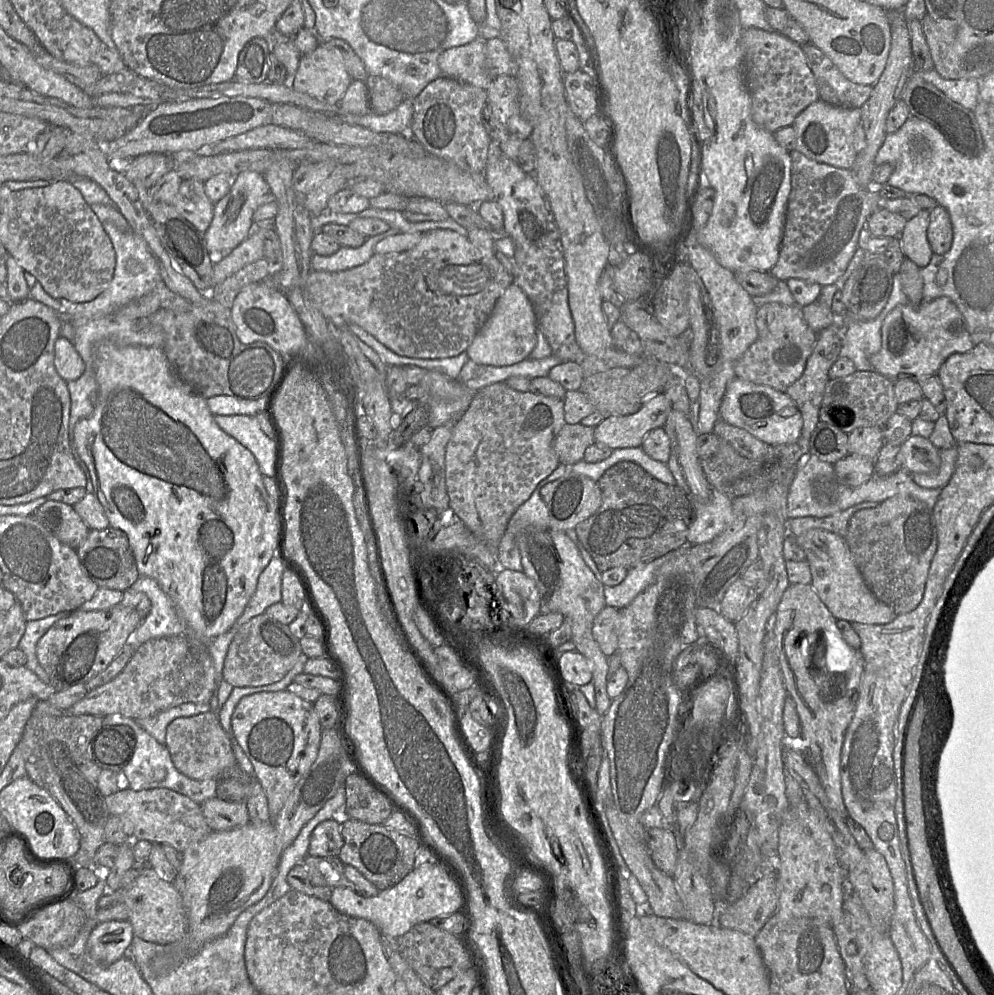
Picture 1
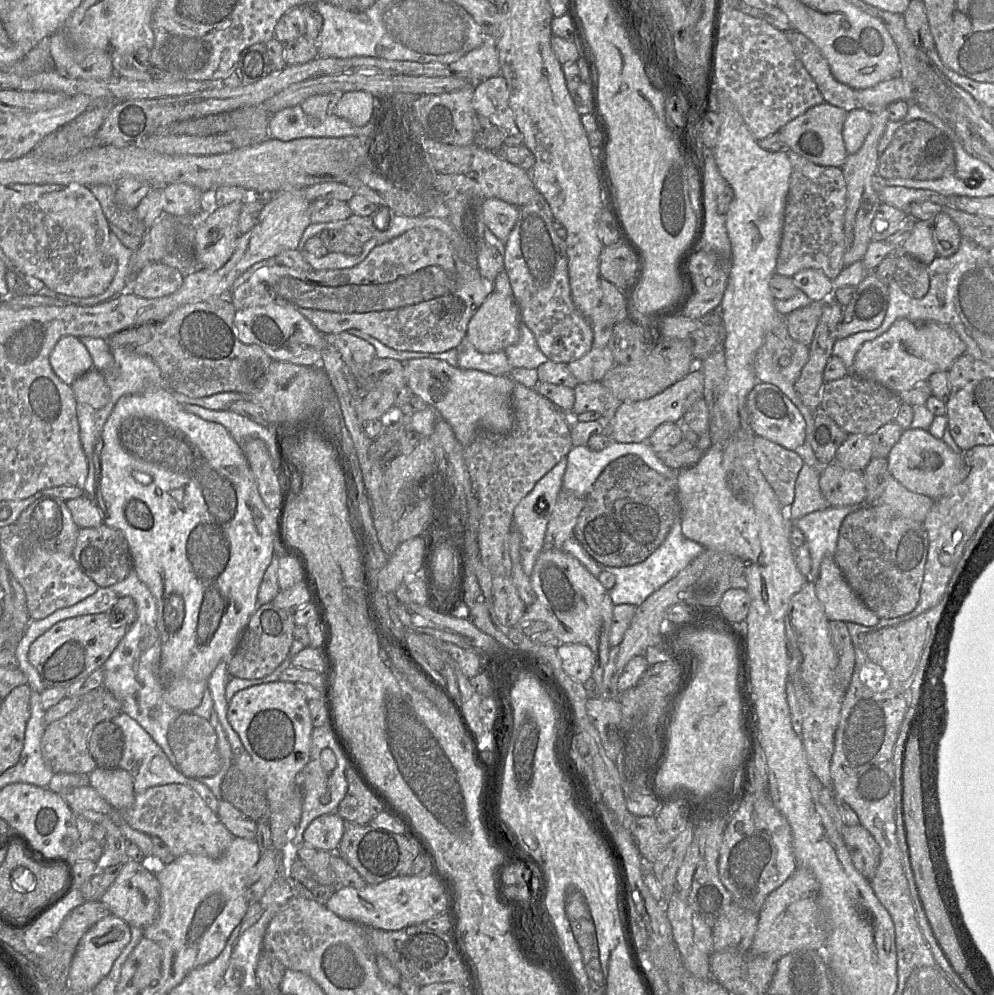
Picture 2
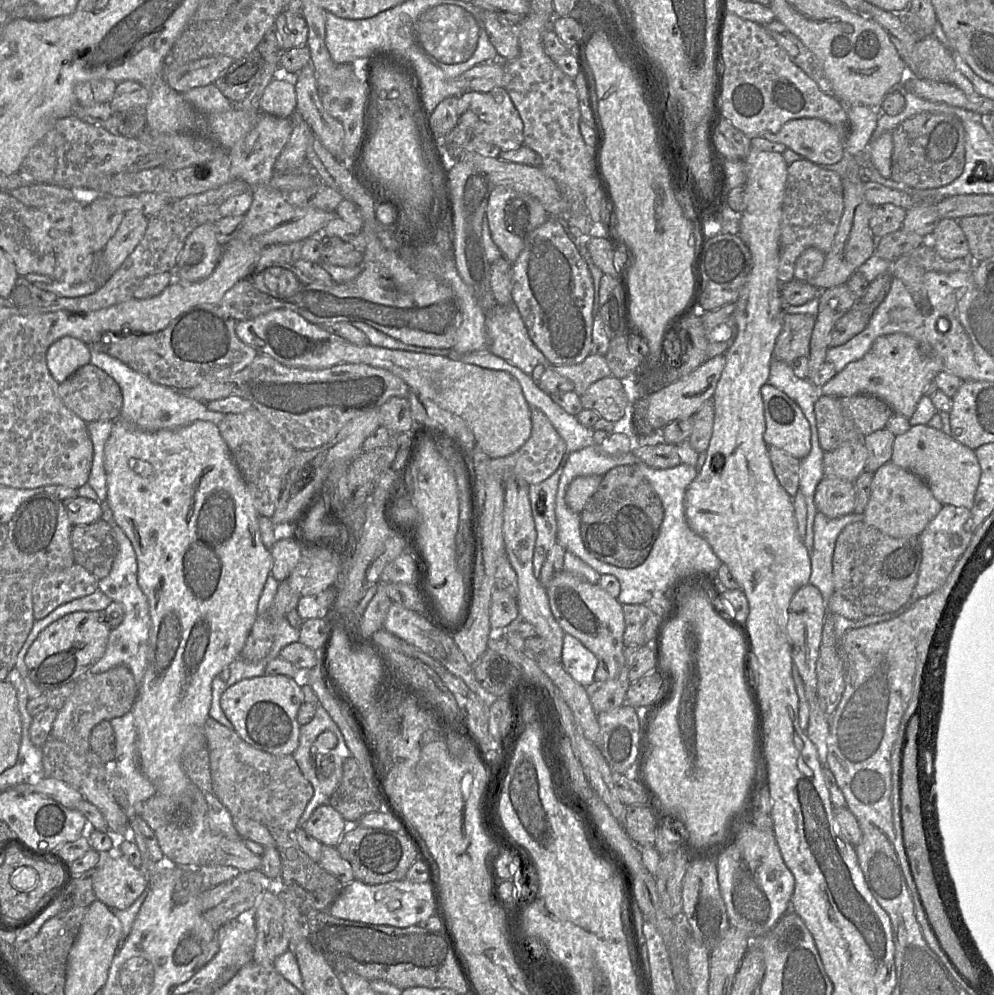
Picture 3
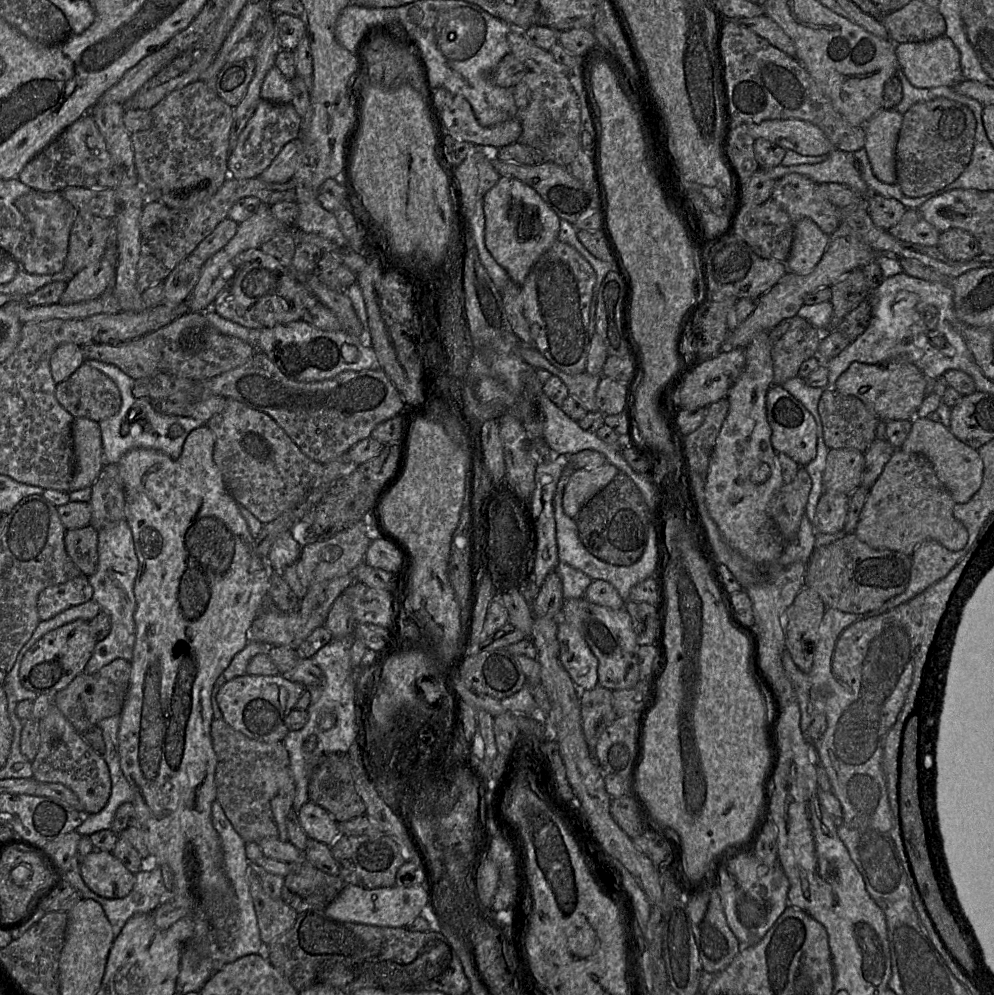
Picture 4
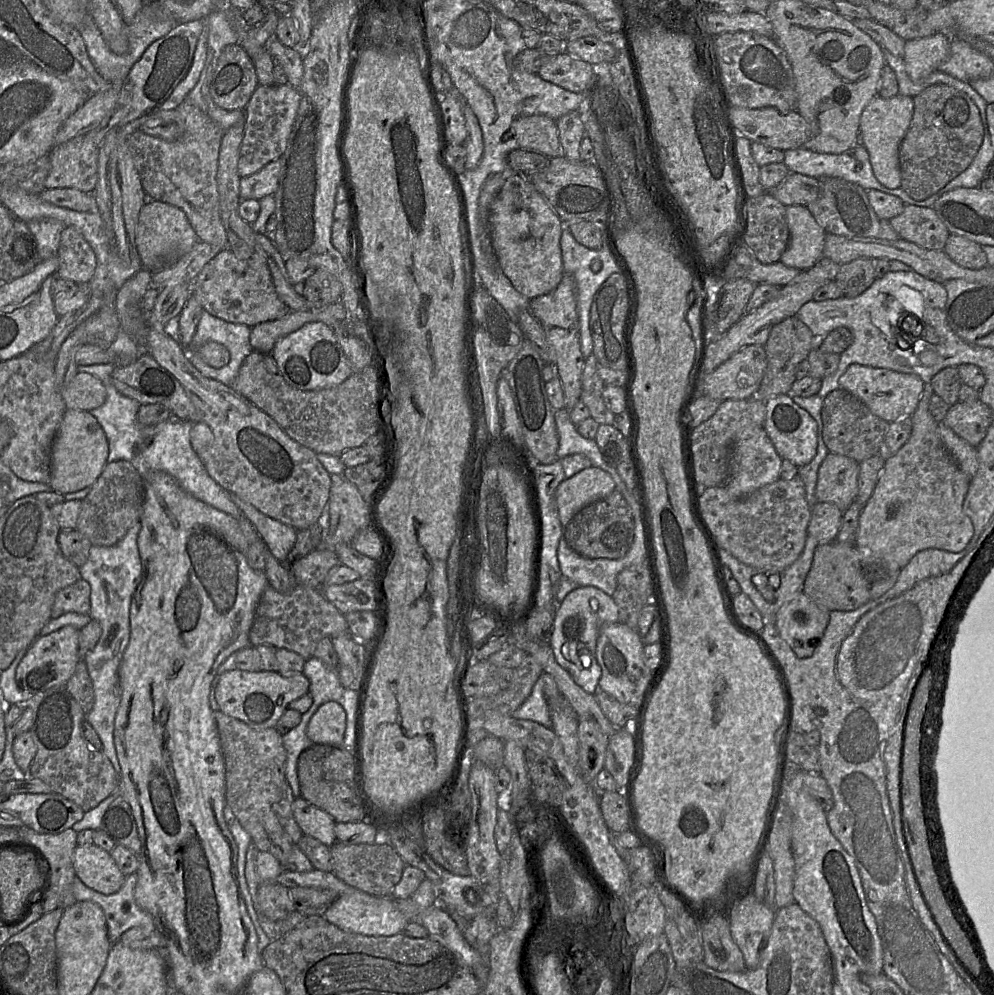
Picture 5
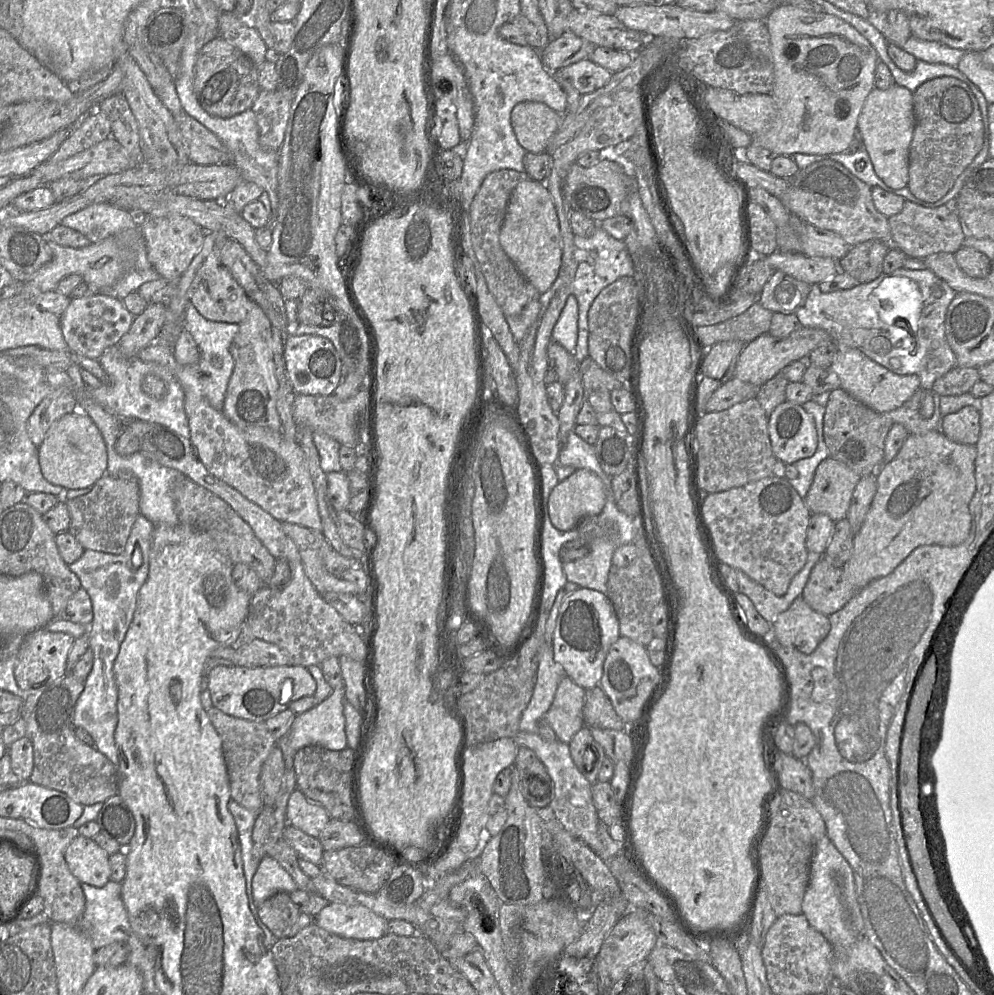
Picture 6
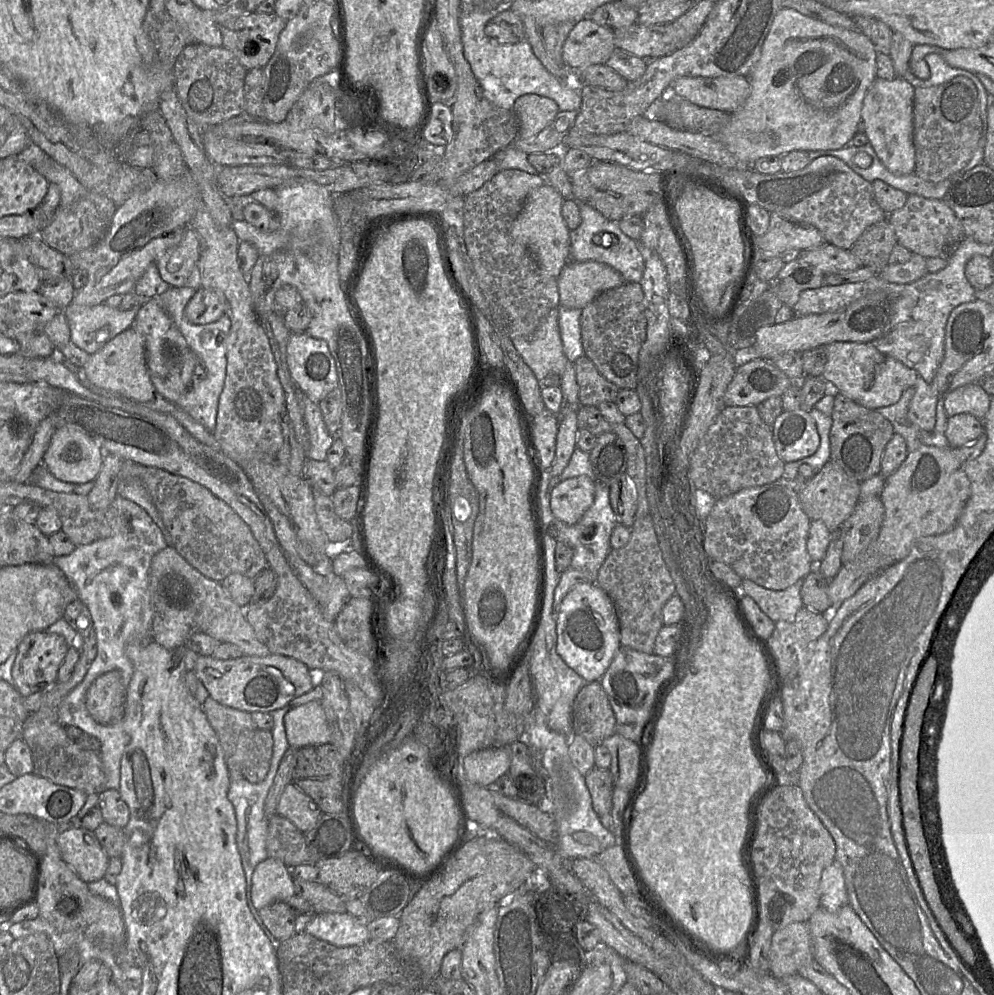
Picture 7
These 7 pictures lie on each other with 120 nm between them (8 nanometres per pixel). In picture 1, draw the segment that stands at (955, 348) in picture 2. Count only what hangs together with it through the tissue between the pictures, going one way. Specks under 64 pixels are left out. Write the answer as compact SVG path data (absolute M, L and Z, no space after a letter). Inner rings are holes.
M945 296L929 302L896 306L885 317L881 335L881 349L876 354L873 354L869 361L876 372L890 379L893 384L901 379L922 380L935 375L950 355L968 352L975 346L970 338L963 315L952 300Z

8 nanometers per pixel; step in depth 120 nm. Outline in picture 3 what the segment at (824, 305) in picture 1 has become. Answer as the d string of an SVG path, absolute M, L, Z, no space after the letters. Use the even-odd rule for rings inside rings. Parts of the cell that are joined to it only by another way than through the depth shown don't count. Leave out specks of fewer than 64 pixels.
M784 313L781 331L773 350L773 358L791 365L797 358L809 357L815 322L816 317L811 314Z

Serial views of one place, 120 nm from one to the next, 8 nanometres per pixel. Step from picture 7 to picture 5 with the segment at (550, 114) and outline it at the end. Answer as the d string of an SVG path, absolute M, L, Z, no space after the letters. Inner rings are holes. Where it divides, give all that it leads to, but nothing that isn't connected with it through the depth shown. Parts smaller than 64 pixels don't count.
M534 114L516 118L511 124L511 135L517 139L521 149L549 158L564 157L557 122L548 116Z

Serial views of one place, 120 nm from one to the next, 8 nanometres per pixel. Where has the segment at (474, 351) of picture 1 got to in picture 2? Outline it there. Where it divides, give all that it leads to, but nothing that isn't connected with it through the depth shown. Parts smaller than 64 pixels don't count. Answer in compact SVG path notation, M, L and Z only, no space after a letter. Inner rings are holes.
M493 291L470 319L466 337L481 353L504 351L518 341L521 322L514 295Z

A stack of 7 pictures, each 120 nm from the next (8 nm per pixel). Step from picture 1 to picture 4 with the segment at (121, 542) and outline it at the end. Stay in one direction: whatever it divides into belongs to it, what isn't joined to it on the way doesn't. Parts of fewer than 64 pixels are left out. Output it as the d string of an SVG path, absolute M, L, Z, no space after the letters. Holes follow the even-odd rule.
M91 525L68 529L64 537L67 554L82 574L93 575L98 566L98 531Z

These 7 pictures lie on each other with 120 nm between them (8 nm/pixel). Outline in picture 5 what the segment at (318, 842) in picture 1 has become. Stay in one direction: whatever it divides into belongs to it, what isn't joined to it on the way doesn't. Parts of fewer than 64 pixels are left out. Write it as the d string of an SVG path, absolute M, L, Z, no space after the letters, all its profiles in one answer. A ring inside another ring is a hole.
M302 797L294 799L292 812L304 835L317 839L329 848L337 842L334 832L336 822L330 814Z

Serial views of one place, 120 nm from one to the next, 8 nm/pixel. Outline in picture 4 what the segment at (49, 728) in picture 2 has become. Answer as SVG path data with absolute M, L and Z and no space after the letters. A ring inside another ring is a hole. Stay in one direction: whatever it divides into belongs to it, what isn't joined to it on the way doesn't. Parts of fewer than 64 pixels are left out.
M122 658L113 660L111 663L93 674L82 672L77 675L64 689L55 695L54 705L56 705L66 719L72 724L74 729L79 734L83 734L88 728L93 725L97 725L99 721L121 714L129 689L130 674L131 663Z

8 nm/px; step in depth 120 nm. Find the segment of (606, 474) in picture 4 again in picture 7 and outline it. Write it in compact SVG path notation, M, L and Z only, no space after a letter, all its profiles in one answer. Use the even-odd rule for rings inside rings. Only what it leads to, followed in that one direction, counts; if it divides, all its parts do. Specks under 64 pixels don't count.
M582 475L560 482L549 493L553 515L565 524L572 525L592 506L595 484L589 477Z

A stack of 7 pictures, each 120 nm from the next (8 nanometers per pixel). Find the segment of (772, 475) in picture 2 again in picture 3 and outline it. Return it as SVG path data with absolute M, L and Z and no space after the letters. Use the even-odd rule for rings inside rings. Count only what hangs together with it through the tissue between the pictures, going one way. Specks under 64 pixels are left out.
M768 446L768 454L779 483L794 498L799 490L801 460L773 446Z

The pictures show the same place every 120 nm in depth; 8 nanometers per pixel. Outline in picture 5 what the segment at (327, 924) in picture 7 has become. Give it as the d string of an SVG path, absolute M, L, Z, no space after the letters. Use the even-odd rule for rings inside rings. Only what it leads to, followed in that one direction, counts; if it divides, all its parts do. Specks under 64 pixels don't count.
M361 890L340 895L325 911L323 917L338 928L365 936L394 936L402 933L410 922L394 904L392 897L373 896Z

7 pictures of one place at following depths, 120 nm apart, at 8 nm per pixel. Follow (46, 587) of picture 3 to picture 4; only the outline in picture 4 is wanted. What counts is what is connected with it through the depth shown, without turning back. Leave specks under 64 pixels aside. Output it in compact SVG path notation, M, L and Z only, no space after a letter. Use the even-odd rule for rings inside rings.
M84 574L65 583L50 586L38 596L40 621L51 619L70 607L83 604L91 600L92 596L93 588Z

